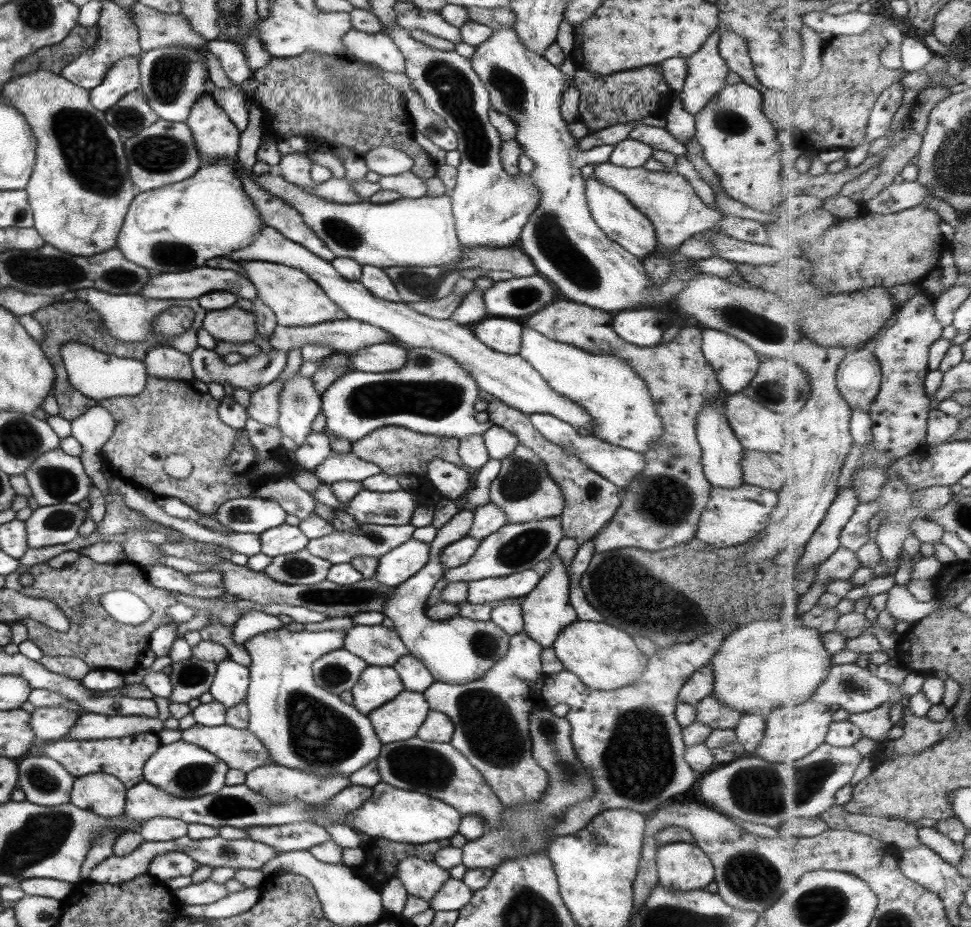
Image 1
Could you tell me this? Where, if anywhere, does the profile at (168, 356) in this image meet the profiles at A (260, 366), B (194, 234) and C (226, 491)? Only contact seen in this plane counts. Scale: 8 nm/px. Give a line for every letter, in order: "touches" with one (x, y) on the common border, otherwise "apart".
A: touches (191, 366)
B: apart
C: touches (168, 379)

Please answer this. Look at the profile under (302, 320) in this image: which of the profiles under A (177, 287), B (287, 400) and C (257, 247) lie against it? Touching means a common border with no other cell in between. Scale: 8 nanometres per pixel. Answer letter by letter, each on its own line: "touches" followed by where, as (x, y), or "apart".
A: touches (252, 285)
B: apart
C: touches (304, 274)

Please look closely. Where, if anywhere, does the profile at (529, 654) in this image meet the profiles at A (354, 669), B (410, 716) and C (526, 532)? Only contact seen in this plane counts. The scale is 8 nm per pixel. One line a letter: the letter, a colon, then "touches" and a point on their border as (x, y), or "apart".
A: apart
B: touches (425, 701)
C: apart

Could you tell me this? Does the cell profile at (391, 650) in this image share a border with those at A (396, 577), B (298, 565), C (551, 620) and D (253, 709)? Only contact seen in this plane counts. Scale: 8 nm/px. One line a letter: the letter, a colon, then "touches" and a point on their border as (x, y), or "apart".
A: apart
B: apart
C: apart
D: touches (342, 639)

